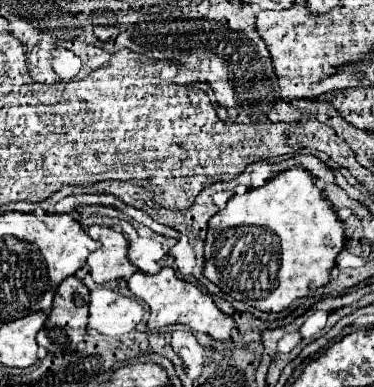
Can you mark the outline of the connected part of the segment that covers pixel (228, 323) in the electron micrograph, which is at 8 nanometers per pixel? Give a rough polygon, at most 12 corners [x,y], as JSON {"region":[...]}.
{"region":[[170,268],[128,280],[148,330],[186,324],[228,340],[234,320]]}

